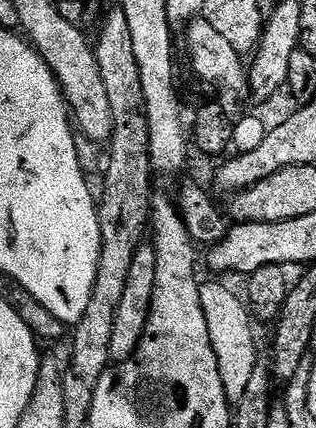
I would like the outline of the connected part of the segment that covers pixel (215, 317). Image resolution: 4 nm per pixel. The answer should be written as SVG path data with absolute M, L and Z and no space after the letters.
M222 283L201 284L200 309L204 309L204 321L208 321L208 337L212 341L212 353L216 353L216 369L220 369L224 397L231 405L236 405L244 398L252 378L252 369L260 361L258 347L254 344L255 324L239 292L237 295L236 292L229 291Z

